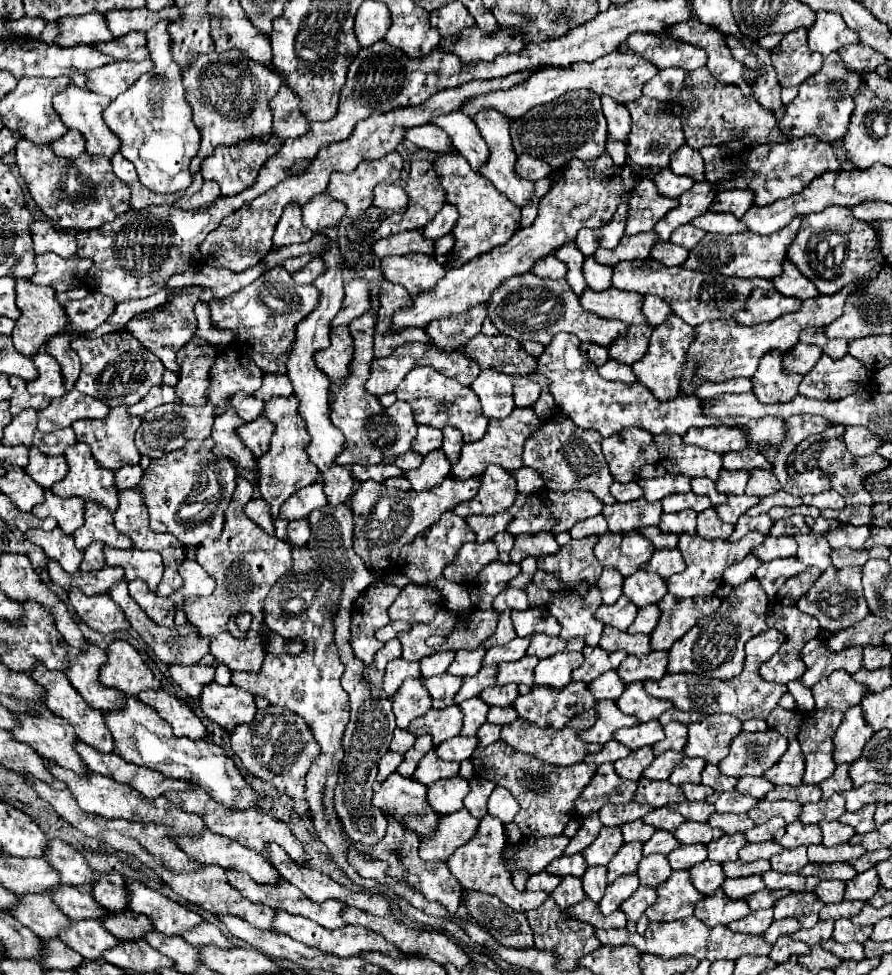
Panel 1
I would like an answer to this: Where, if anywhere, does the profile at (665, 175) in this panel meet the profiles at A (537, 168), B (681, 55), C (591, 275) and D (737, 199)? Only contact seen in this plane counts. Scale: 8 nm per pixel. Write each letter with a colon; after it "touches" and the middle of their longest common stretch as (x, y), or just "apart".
A: apart
B: apart
C: apart
D: apart

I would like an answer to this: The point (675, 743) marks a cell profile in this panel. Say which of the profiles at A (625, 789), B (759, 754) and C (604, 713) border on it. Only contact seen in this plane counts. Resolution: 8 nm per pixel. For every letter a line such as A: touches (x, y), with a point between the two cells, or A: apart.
A: apart
B: apart
C: apart

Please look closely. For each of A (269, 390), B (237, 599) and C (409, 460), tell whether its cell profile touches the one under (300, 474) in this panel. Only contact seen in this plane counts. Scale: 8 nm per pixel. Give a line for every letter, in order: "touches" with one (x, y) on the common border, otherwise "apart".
A: touches (279, 396)
B: touches (280, 539)
C: apart

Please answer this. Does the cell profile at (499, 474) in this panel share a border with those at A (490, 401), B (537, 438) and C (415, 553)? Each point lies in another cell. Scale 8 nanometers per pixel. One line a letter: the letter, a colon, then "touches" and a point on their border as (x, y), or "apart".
A: apart
B: apart
C: touches (458, 514)

